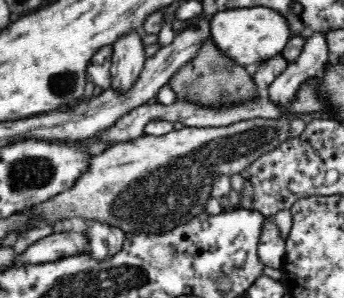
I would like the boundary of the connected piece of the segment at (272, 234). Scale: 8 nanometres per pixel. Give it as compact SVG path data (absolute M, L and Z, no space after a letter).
M265 219L261 227L258 255L265 266L280 269L286 255L286 240L281 238L276 222Z

